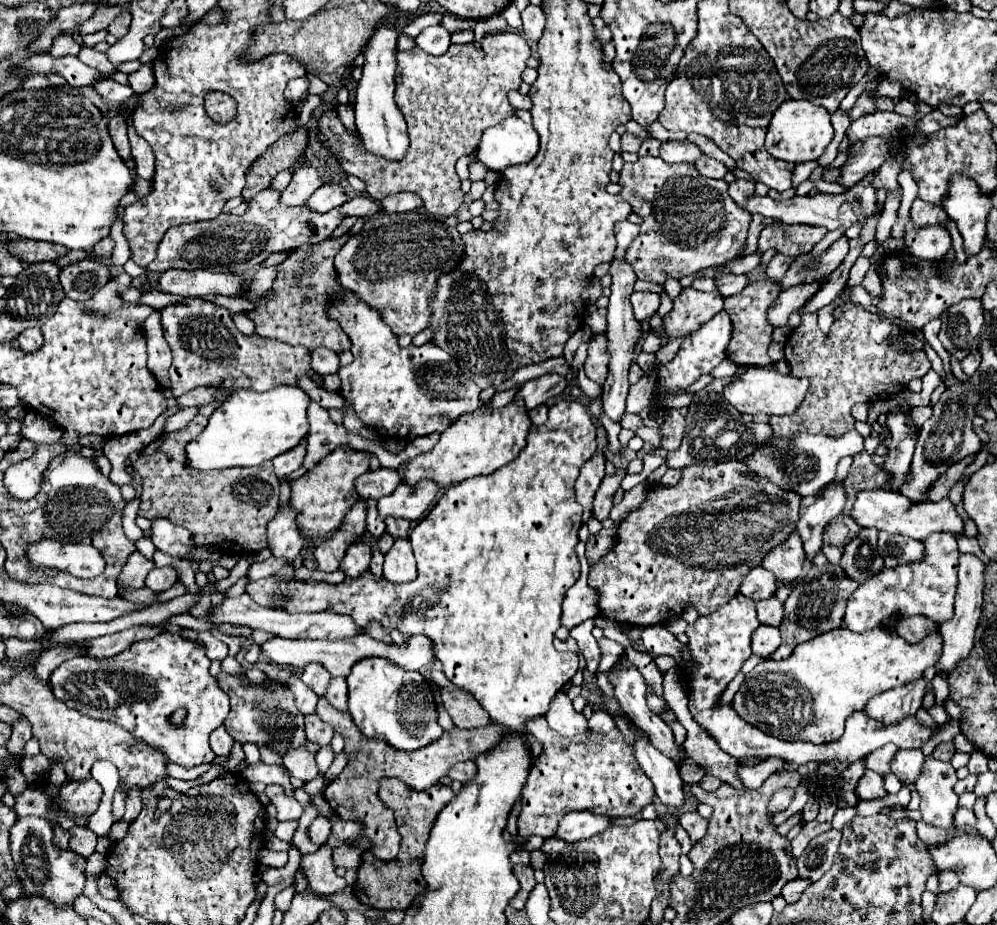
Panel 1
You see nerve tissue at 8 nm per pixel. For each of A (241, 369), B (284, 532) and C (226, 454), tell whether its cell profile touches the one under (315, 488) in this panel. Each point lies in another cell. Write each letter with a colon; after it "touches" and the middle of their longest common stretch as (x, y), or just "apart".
A: apart
B: touches (295, 522)
C: apart

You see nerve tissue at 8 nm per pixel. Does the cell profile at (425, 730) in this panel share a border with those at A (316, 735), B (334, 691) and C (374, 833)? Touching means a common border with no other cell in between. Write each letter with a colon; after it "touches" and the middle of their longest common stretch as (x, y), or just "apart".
A: apart
B: touches (347, 695)
C: touches (386, 741)

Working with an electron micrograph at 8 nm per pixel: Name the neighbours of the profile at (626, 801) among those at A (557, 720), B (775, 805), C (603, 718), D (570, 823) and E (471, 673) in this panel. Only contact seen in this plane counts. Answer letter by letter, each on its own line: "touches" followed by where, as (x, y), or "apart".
A: touches (559, 733)
B: apart
C: touches (602, 732)
D: touches (580, 810)
E: touches (529, 718)

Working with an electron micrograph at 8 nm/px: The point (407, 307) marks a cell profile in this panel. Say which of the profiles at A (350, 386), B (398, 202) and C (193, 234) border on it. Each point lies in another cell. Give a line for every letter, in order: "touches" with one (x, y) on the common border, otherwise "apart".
A: touches (372, 309)
B: touches (403, 212)
C: touches (376, 215)

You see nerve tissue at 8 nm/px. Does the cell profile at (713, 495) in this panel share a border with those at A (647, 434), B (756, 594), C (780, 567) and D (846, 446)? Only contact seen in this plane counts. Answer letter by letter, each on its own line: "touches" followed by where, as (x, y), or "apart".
A: apart
B: touches (746, 575)
C: touches (775, 547)
D: touches (777, 485)

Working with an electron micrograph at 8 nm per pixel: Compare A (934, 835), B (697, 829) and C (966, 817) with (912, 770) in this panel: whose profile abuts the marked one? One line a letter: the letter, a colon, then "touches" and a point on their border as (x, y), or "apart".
A: apart
B: apart
C: apart

